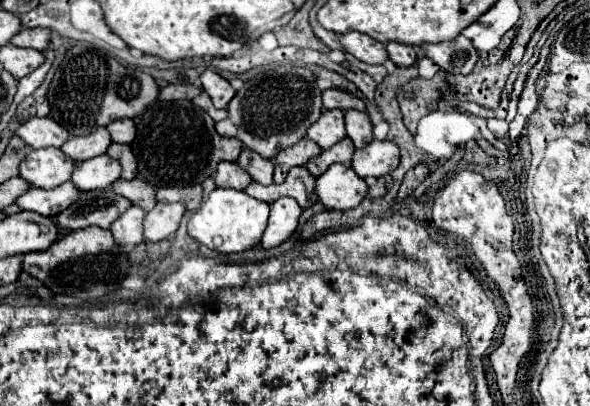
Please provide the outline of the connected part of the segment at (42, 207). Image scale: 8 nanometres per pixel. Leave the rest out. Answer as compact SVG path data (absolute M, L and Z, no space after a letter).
M67 181L55 189L31 187L27 193L23 193L17 199L17 205L21 205L21 209L27 209L27 211L55 217L63 209L67 209L71 203L75 203L79 199L79 195L81 195L81 191L71 181Z

